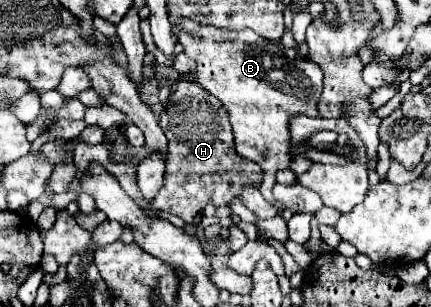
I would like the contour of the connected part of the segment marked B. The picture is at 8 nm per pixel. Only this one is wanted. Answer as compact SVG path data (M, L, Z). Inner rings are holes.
M185 20L175 28L175 34L185 46L185 54L197 64L193 72L195 82L217 96L227 108L235 132L235 150L263 168L263 182L259 188L263 198L283 210L285 206L273 198L271 190L277 170L289 168L295 158L289 118L295 114L321 118L317 110L317 98L323 86L321 68L309 60L289 60L275 42L257 36L253 30L233 32ZM189 32L197 32L199 36L191 36Z

